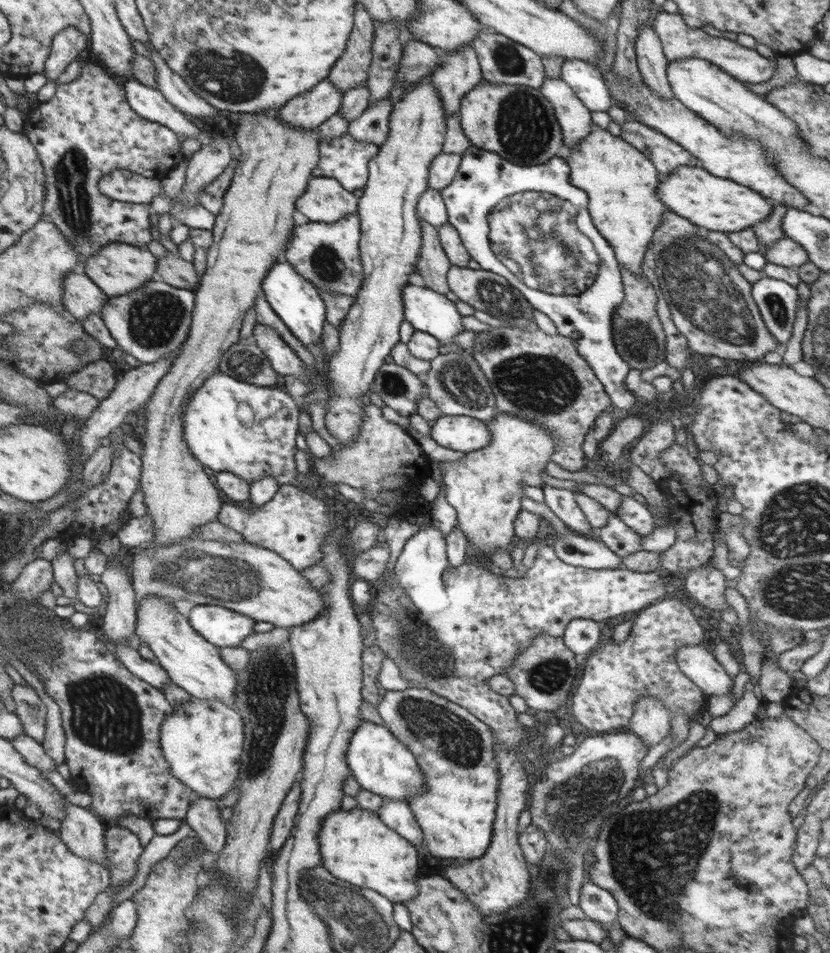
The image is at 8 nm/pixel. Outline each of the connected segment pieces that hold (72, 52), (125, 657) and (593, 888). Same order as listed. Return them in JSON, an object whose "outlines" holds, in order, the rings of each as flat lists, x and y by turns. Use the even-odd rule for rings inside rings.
{"outlines":[[[75,27,66,28,53,40,48,62,45,64,44,76,48,81,55,81,65,68,76,59,78,52,87,46,86,35,82,35]],[[120,644,111,645,116,650,116,656,125,664,125,667,133,672,134,675,141,677,148,684,154,685,154,688,166,688,166,684,171,682,168,671,156,661,150,661,143,658,136,649,130,646,120,646]],[[586,880,582,885,578,905,587,919,605,924,607,928,619,922,618,901,594,882]]]}

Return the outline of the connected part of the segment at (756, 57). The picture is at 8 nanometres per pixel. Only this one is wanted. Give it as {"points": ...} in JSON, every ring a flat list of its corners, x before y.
{"points":[[660,12,654,18,653,30,662,42,663,52,668,61,701,58,722,67,724,72,728,72,736,79,752,84,767,82,776,74,777,62,760,55,755,48,747,48,737,41,724,37,709,36,702,29,689,28,678,14]]}

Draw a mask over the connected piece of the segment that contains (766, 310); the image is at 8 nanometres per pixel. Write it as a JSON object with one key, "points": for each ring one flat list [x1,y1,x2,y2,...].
{"points":[[762,276,752,283,751,295,768,331,778,341,778,346,786,348,800,308,798,289,784,280]]}

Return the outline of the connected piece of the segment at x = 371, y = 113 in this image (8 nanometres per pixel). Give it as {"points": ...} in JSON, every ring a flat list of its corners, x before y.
{"points":[[389,98,368,106,358,118,349,122,348,133,360,142,372,142,376,146,382,146,388,136,388,118,391,110]]}

